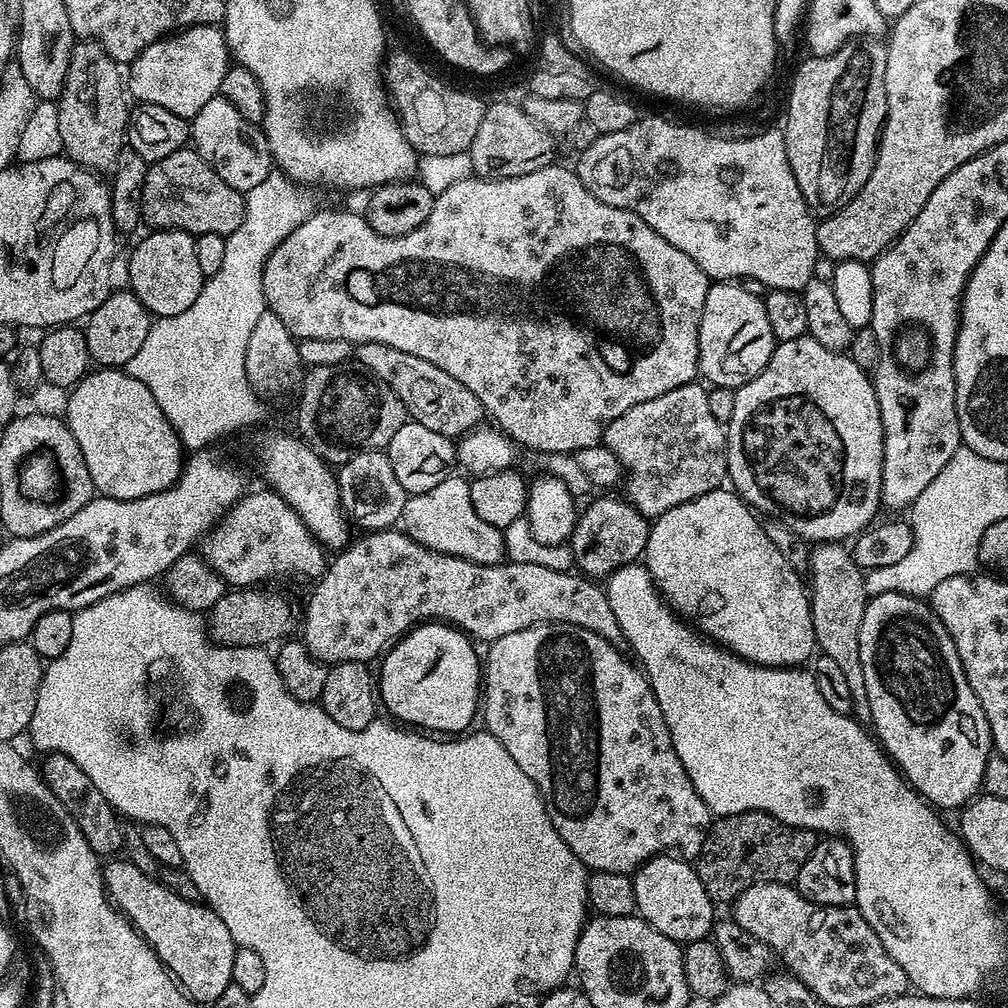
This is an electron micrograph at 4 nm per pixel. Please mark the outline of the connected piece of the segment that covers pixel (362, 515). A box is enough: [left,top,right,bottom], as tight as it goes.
[339,450,409,530]

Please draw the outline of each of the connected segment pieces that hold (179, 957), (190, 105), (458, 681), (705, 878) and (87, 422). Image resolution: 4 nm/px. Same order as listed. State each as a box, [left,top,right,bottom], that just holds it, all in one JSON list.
[[102,858,238,1005],[126,24,230,118],[378,622,482,734],[694,812,817,902],[66,367,182,500]]

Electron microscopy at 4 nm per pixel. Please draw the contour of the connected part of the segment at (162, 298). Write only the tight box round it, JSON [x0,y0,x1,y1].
[127,228,206,317]

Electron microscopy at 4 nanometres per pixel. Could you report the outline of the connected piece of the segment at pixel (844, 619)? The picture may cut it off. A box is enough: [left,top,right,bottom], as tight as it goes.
[806,542,872,722]

